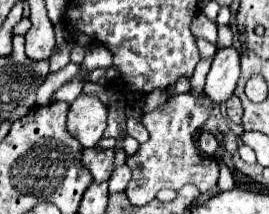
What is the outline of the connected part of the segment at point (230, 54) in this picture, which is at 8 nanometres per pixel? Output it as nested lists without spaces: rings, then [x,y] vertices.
[[[234,47],[218,51],[206,77],[204,95],[214,103],[228,101],[234,95],[238,75],[240,75],[240,53]]]

